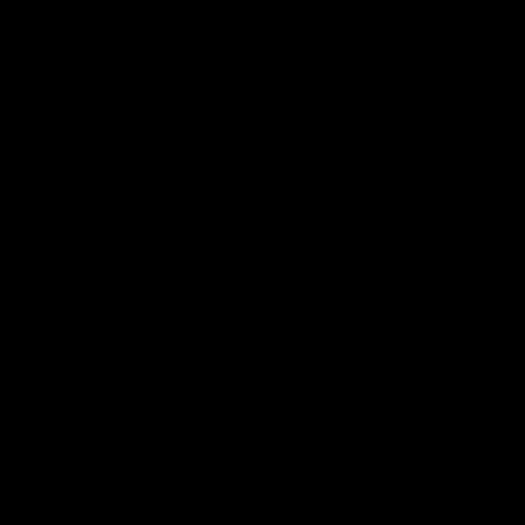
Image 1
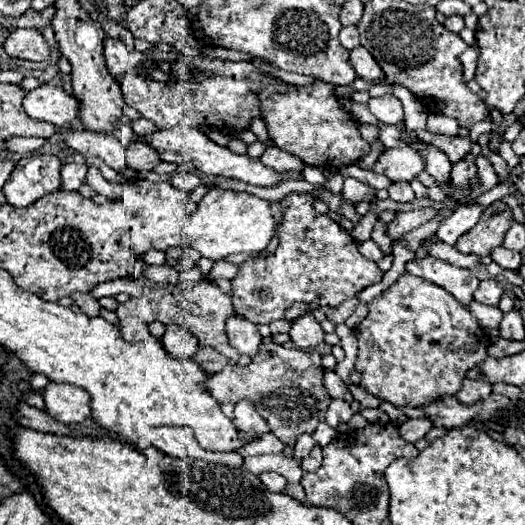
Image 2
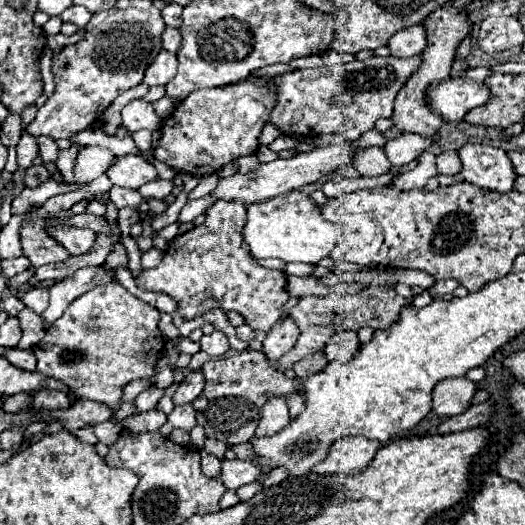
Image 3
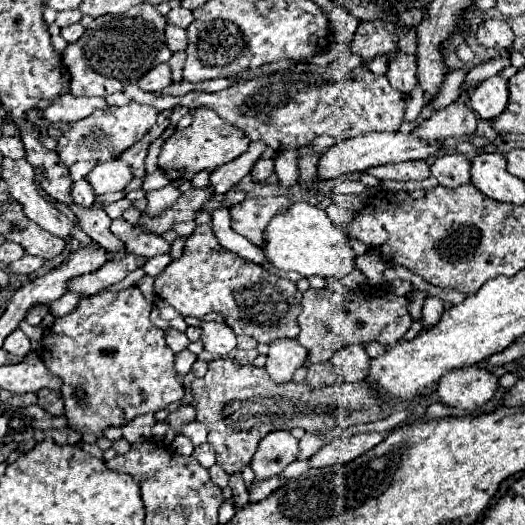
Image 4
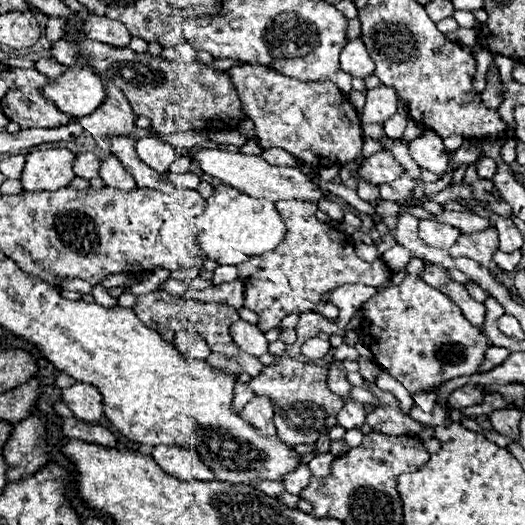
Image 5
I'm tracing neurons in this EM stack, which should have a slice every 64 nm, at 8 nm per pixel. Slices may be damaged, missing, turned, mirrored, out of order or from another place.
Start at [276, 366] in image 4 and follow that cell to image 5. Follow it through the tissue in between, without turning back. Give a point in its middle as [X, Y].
[246, 335]

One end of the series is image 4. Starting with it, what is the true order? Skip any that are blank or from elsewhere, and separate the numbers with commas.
4, 2, 3, 5

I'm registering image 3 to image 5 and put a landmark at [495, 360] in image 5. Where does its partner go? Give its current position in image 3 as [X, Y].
[23, 365]

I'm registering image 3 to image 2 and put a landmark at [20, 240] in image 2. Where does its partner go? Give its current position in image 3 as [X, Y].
[504, 231]

